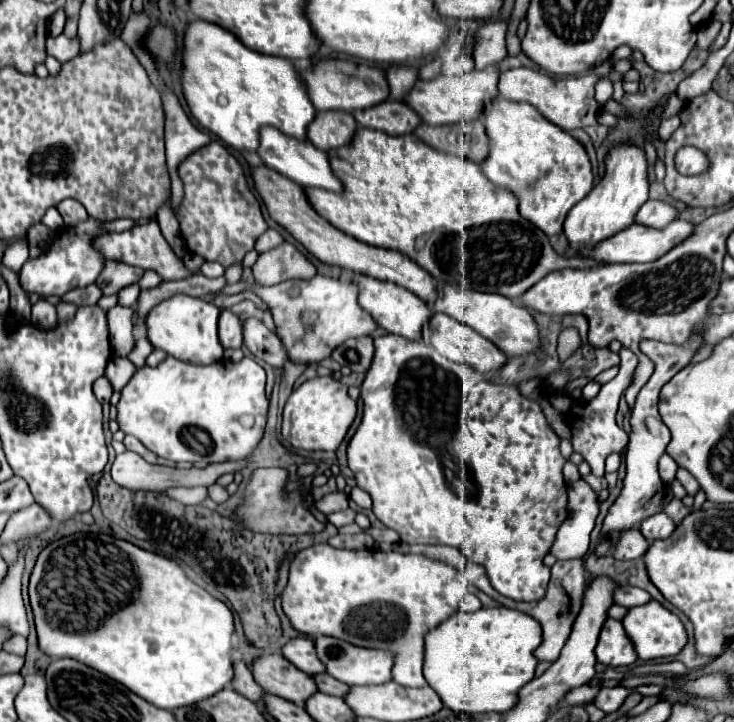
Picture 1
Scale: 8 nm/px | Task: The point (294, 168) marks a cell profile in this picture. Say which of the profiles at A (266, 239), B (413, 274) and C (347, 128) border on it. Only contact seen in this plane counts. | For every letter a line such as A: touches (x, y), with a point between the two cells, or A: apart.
A: apart
B: touches (283, 175)
C: touches (315, 146)

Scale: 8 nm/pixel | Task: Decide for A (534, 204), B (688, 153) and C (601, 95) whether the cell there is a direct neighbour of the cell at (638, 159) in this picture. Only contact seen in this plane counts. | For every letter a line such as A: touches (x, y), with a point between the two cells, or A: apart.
A: touches (573, 206)
B: apart
C: apart

